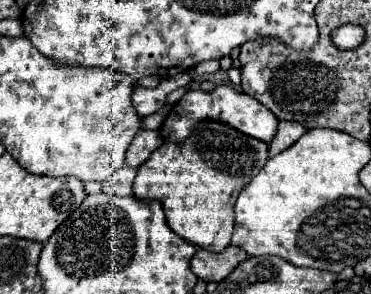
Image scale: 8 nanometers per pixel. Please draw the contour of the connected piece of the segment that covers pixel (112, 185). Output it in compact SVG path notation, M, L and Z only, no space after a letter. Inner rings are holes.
M124 166L104 182L104 192L114 196L132 196L134 178L136 178L136 170Z

